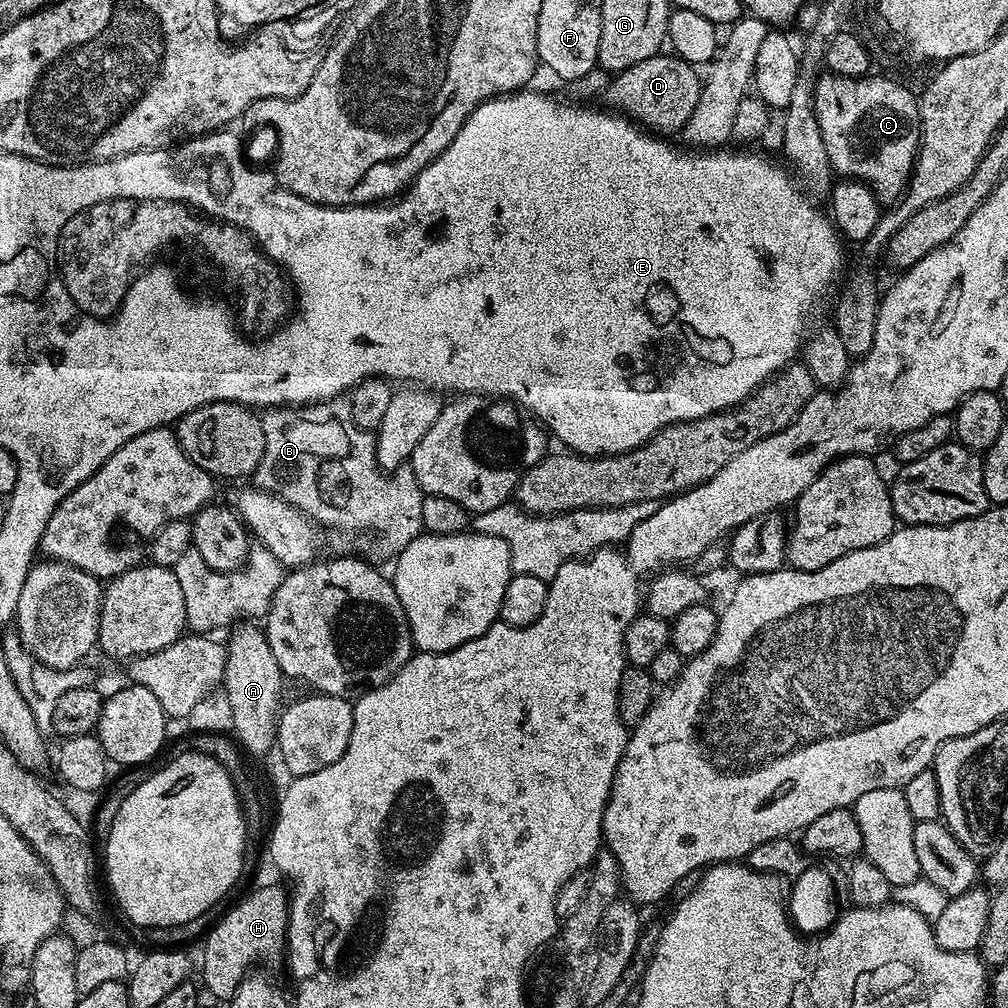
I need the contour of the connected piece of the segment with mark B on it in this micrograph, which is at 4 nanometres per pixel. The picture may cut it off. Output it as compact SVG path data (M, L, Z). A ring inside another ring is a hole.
M285 406L270 408L263 413L262 430L266 434L266 450L262 450L262 462L258 462L254 473L255 487L280 496L325 529L336 527L340 532L377 532L384 539L386 551L399 553L422 532L425 493L420 491L416 475L408 466L385 474L376 465L375 435L363 432L354 426L347 415L341 413L339 416L332 412L327 420L324 410L320 406Z

